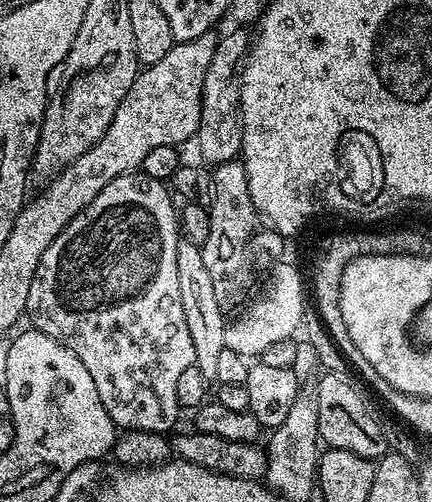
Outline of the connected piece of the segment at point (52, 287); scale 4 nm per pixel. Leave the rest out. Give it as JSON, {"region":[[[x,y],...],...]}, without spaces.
{"region":[[[140,171],[124,173],[119,179],[107,183],[107,187],[103,187],[103,191],[95,195],[92,203],[82,213],[75,215],[75,219],[71,219],[67,227],[63,227],[55,243],[51,243],[47,251],[43,251],[43,259],[39,259],[39,267],[35,267],[35,279],[31,279],[31,295],[27,295],[27,317],[28,320],[33,320],[30,321],[32,328],[43,335],[51,335],[51,339],[58,341],[64,348],[69,348],[79,359],[79,363],[87,367],[87,375],[91,375],[107,415],[121,431],[142,429],[152,433],[168,434],[169,429],[176,430],[177,416],[182,416],[183,413],[175,395],[177,383],[183,371],[195,365],[195,346],[192,345],[191,334],[187,331],[183,302],[179,300],[179,271],[175,267],[175,251],[179,240],[179,213],[175,205],[173,209],[173,201],[165,188],[167,188],[166,182],[151,179]]]}

